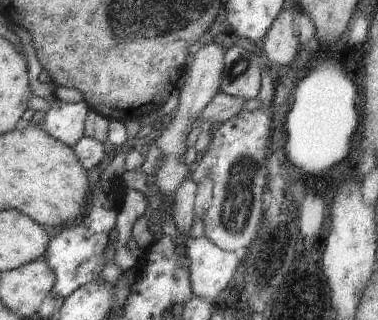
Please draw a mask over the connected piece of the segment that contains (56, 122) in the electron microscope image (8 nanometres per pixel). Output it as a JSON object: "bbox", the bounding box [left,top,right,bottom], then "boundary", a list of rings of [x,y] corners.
{"bbox":[42,93,90,146],"boundary":[[[54,93],[44,98],[51,106],[45,112],[42,129],[65,146],[76,146],[84,138],[84,125],[90,109],[84,101],[67,103],[57,99]]]}

